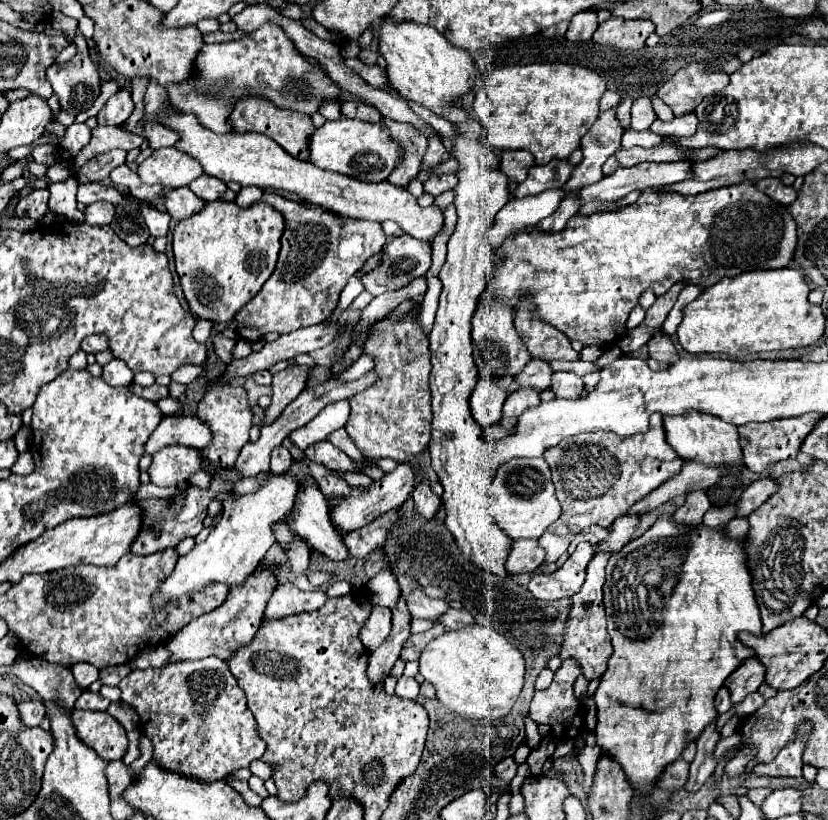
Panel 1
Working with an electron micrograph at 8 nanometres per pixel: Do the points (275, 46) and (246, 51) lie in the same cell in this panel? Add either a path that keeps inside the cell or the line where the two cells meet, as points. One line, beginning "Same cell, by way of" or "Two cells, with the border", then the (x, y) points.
Same cell, by way of (260, 47)

